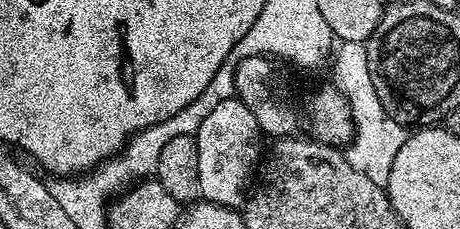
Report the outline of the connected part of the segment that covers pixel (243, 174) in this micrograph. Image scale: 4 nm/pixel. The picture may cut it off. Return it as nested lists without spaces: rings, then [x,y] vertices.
[[[241,100],[225,101],[204,119],[195,138],[198,145],[200,196],[216,205],[240,206],[246,200],[247,190],[251,185],[249,176],[254,176],[263,153],[263,134],[255,115]]]

